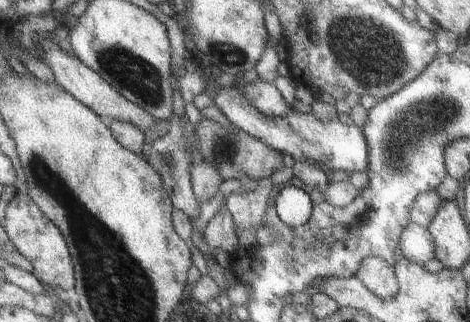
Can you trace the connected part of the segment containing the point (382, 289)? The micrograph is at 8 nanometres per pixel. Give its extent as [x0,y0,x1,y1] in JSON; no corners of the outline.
[354,256,397,299]

